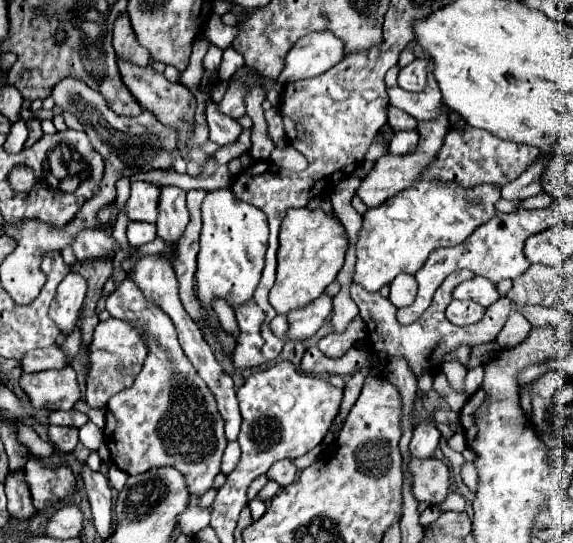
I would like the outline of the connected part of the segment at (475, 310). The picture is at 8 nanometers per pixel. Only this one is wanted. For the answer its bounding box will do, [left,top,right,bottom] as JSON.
[447,300,485,326]

